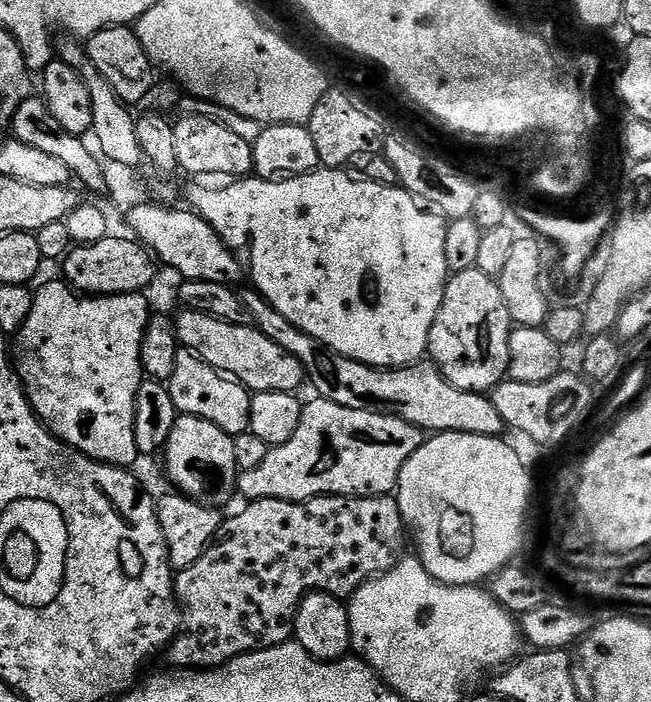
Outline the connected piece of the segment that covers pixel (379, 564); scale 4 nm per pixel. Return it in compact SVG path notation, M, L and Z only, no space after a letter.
M391 495L386 496L314 496L311 500L303 502L298 500L253 500L243 505L237 516L232 516L223 521L218 533L219 542L213 543L194 562L194 566L179 569L174 576L174 599L182 613L182 623L175 640L168 645L166 657L173 669L183 670L195 668L218 668L228 660L238 658L247 652L257 652L273 648L279 644L289 643L296 631L296 611L309 592L325 592L331 596L347 598L361 588L367 580L373 576L379 576L381 572L388 572L400 563L404 552L404 540L406 544L406 529L404 519L400 513L400 504Z

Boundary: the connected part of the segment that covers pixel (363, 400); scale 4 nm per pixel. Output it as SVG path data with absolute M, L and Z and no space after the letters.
M244 290L240 292L240 297L258 331L266 334L270 342L282 346L286 354L294 354L294 358L298 358L307 383L316 387L315 395L319 399L346 406L350 410L385 412L387 416L402 418L428 434L465 432L479 436L505 435L504 419L502 414L498 414L498 406L494 406L491 395L458 390L458 386L451 384L435 364L417 362L404 368L375 368L351 360L310 338L310 334L298 330L294 322L286 322L286 318L282 318L282 314L278 314L278 310L274 310L274 306L270 306L270 302L266 302L259 292Z

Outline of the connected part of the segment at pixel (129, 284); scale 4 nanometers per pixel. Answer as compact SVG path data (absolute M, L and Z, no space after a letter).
M110 234L106 238L102 238L93 244L81 244L73 247L62 261L65 278L68 279L78 291L88 292L84 294L87 294L89 297L121 296L127 292L143 293L145 290L148 290L144 288L151 286L152 279L156 276L157 265L143 244L132 238L127 239L128 240L123 240L122 237L116 236L116 234Z

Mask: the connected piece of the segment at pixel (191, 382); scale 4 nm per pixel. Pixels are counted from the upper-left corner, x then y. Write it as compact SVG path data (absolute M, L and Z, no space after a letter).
M180 351L178 362L174 362L174 374L166 383L179 415L206 418L206 422L214 422L214 426L231 437L249 431L253 393L240 381L233 380L231 376L211 368L204 360L199 360L193 352Z

